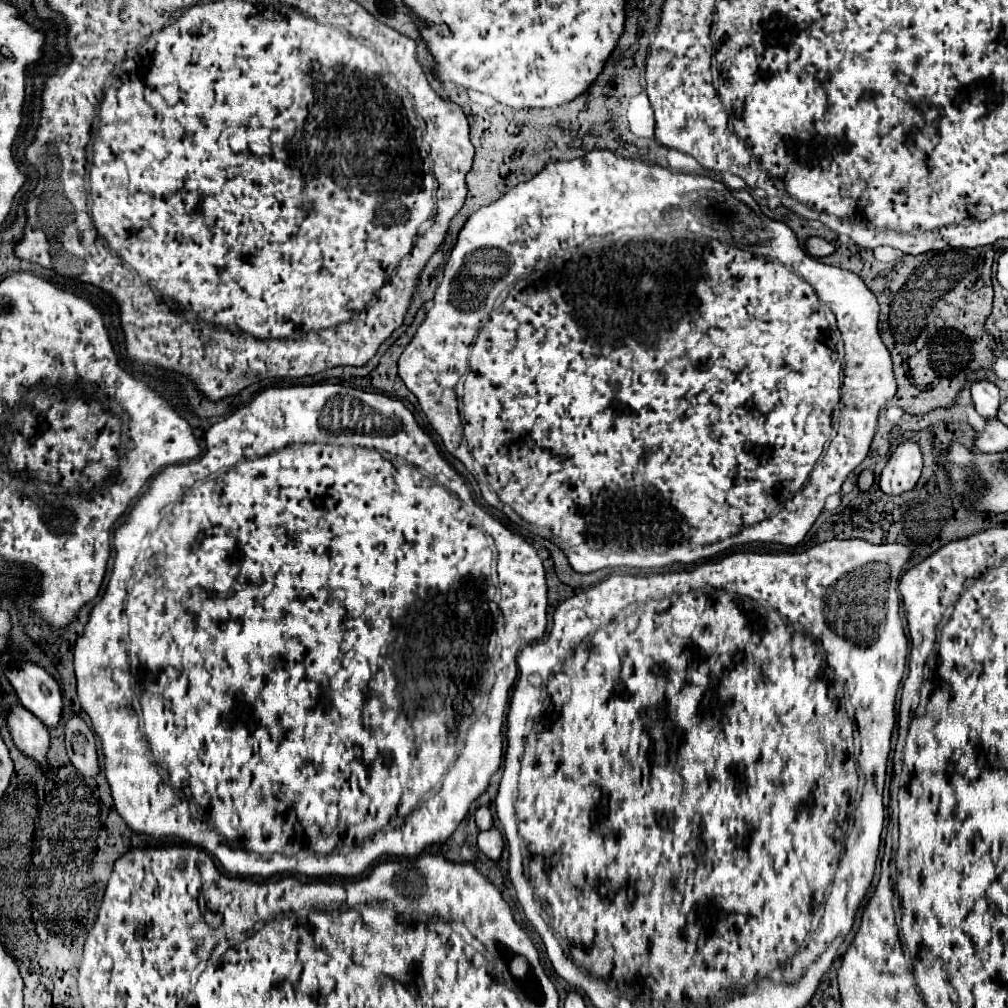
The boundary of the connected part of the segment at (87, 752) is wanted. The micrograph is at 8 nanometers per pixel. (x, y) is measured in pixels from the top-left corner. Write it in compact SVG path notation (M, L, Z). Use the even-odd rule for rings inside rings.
M73 715L65 723L65 745L67 745L67 755L79 773L97 775L99 769L97 769L95 737L79 715Z

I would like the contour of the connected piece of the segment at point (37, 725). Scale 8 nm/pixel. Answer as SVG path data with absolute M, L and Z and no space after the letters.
M15 703L5 711L5 721L17 749L33 757L47 771L47 757L45 757L49 749L47 727L33 713L23 709L21 703Z

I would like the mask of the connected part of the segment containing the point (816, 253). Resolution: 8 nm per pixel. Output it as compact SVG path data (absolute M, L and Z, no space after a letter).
M809 237L805 241L805 249L813 257L825 257L825 255L831 255L835 247L829 241L825 241L823 237Z

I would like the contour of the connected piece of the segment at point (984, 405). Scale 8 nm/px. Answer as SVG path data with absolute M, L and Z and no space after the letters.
M987 379L981 381L973 381L971 383L971 397L975 403L975 409L981 417L989 419L989 417L997 417L997 405L1001 401L999 395L999 387Z

